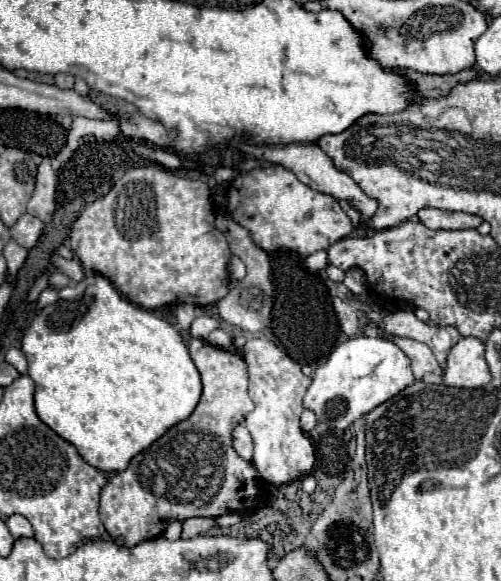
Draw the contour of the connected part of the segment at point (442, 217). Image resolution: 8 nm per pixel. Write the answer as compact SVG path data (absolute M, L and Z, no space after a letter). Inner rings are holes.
M420 209L418 219L430 229L476 229L482 223L478 215L444 209Z

